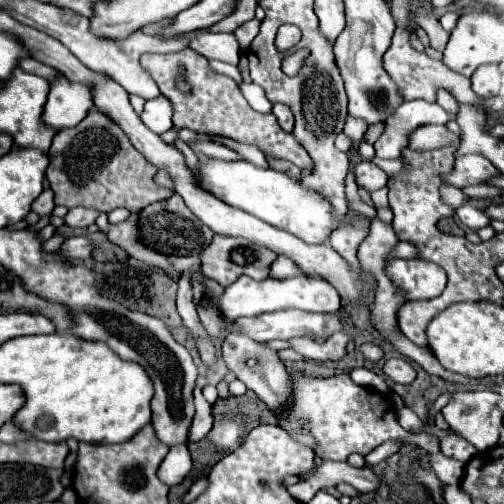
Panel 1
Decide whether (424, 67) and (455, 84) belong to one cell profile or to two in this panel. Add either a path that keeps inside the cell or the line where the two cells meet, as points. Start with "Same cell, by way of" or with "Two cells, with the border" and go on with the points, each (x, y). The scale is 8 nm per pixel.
Same cell, by way of (440, 76)

